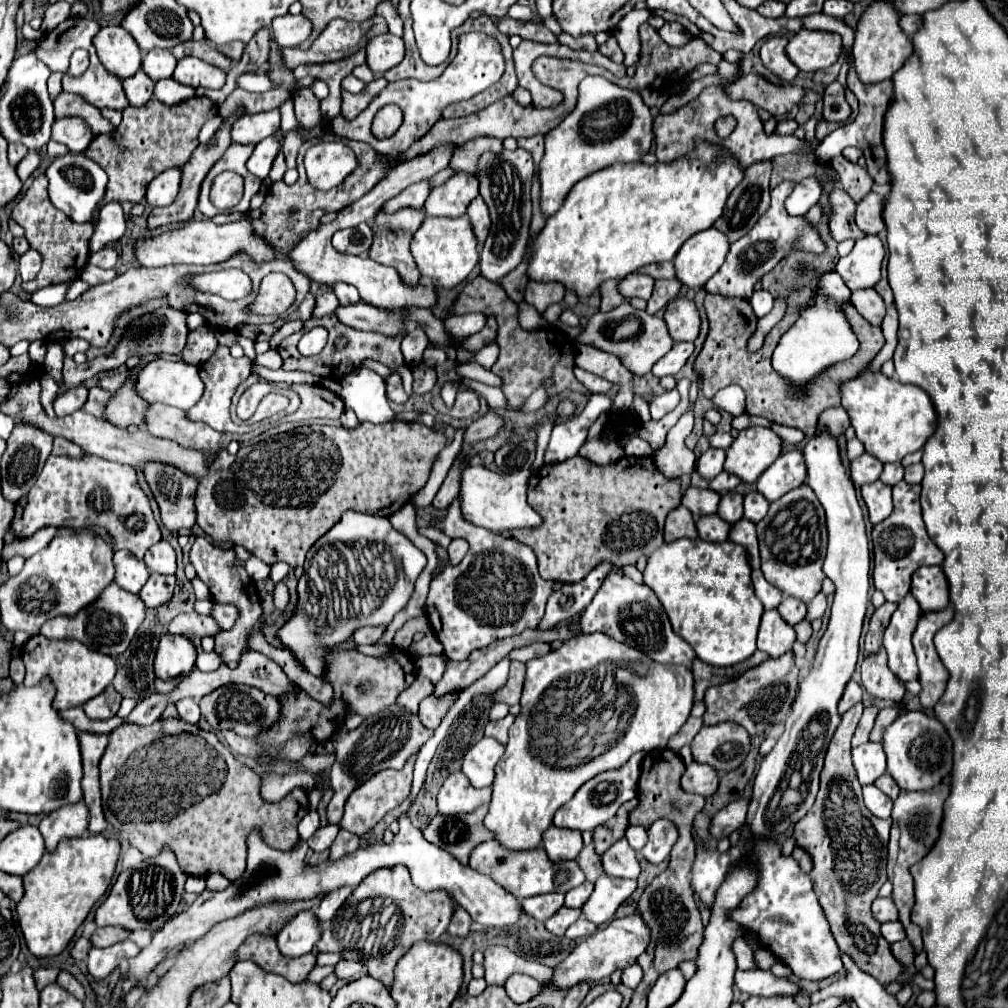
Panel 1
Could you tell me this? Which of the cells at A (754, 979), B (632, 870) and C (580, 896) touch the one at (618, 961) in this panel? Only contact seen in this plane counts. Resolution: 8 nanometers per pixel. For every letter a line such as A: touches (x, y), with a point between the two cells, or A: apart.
A: apart
B: apart
C: apart

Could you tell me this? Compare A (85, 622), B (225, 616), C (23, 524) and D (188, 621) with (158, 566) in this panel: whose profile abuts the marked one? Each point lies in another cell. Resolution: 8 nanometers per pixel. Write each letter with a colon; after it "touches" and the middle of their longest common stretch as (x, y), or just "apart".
A: apart
B: apart
C: touches (149, 548)
D: apart

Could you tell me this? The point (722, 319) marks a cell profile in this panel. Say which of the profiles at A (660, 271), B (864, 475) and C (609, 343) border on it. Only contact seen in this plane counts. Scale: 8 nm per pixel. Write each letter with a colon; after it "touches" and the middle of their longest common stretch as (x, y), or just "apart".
A: apart
B: touches (843, 382)
C: apart

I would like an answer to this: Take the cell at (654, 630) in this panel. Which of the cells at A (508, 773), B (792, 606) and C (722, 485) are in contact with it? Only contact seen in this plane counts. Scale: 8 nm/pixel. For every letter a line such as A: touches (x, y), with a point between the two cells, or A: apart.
A: touches (634, 648)
B: apart
C: apart

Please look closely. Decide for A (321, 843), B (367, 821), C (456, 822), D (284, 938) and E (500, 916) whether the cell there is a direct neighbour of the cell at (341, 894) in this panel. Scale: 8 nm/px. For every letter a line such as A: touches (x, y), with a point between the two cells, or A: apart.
A: apart
B: apart
C: apart
D: touches (316, 917)
E: touches (337, 888)

